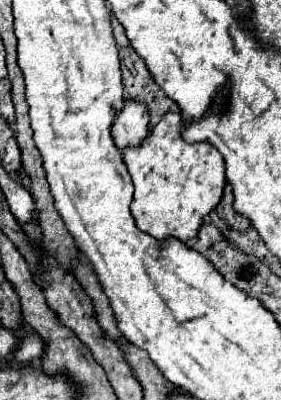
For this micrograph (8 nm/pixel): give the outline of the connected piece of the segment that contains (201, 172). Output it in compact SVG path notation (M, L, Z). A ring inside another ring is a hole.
M168 111L142 141L142 147L124 151L124 163L136 189L130 207L136 207L138 229L158 239L174 235L184 243L198 233L204 213L220 203L226 185L224 159L220 159L218 149L210 143L186 143L182 139L186 125L182 113Z

